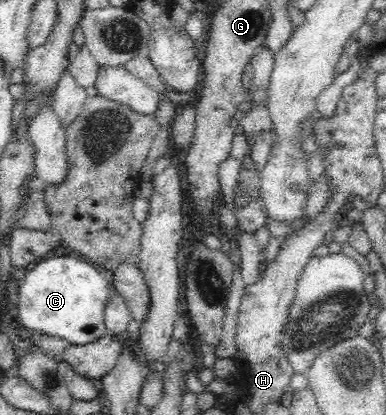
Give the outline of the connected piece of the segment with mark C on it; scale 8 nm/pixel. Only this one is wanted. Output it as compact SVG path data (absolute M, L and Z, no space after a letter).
M54 253L27 269L22 282L18 284L18 319L23 327L41 331L42 334L61 337L70 344L86 344L109 333L104 322L104 309L114 291L109 289L107 277L95 264L68 254Z

